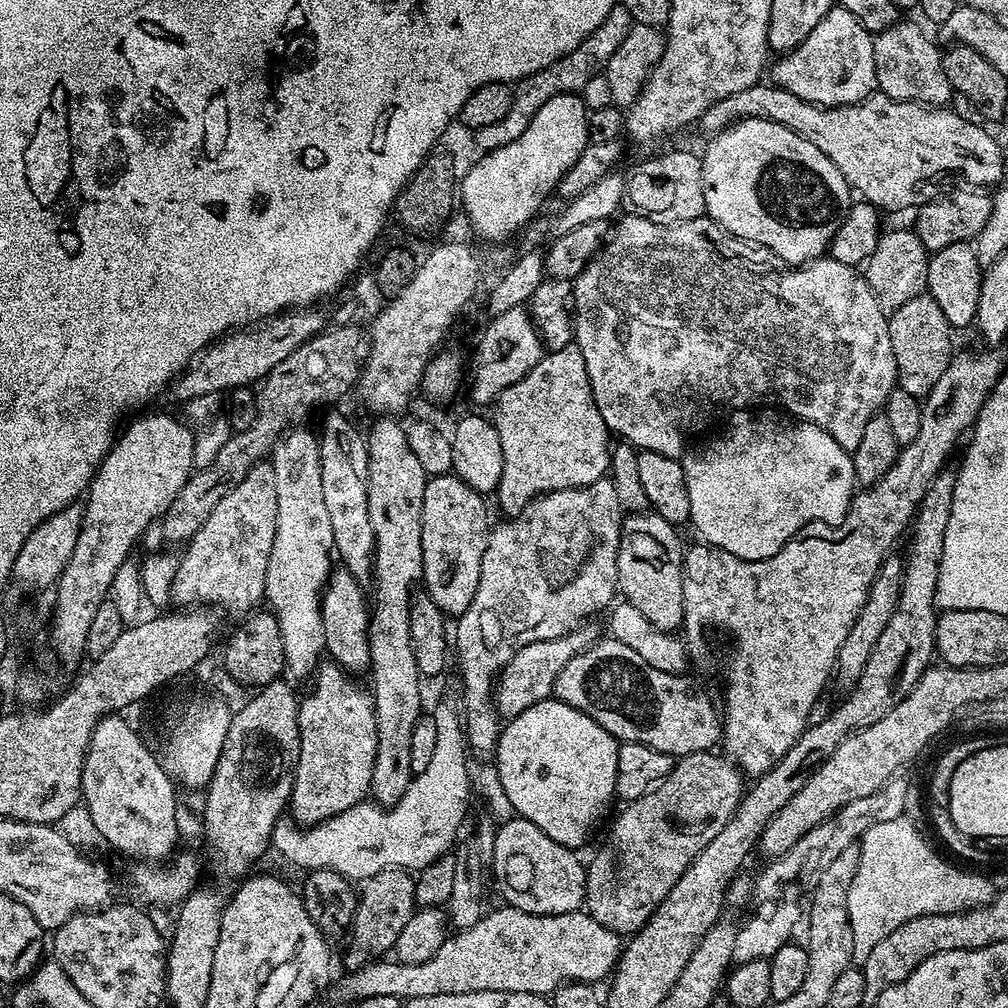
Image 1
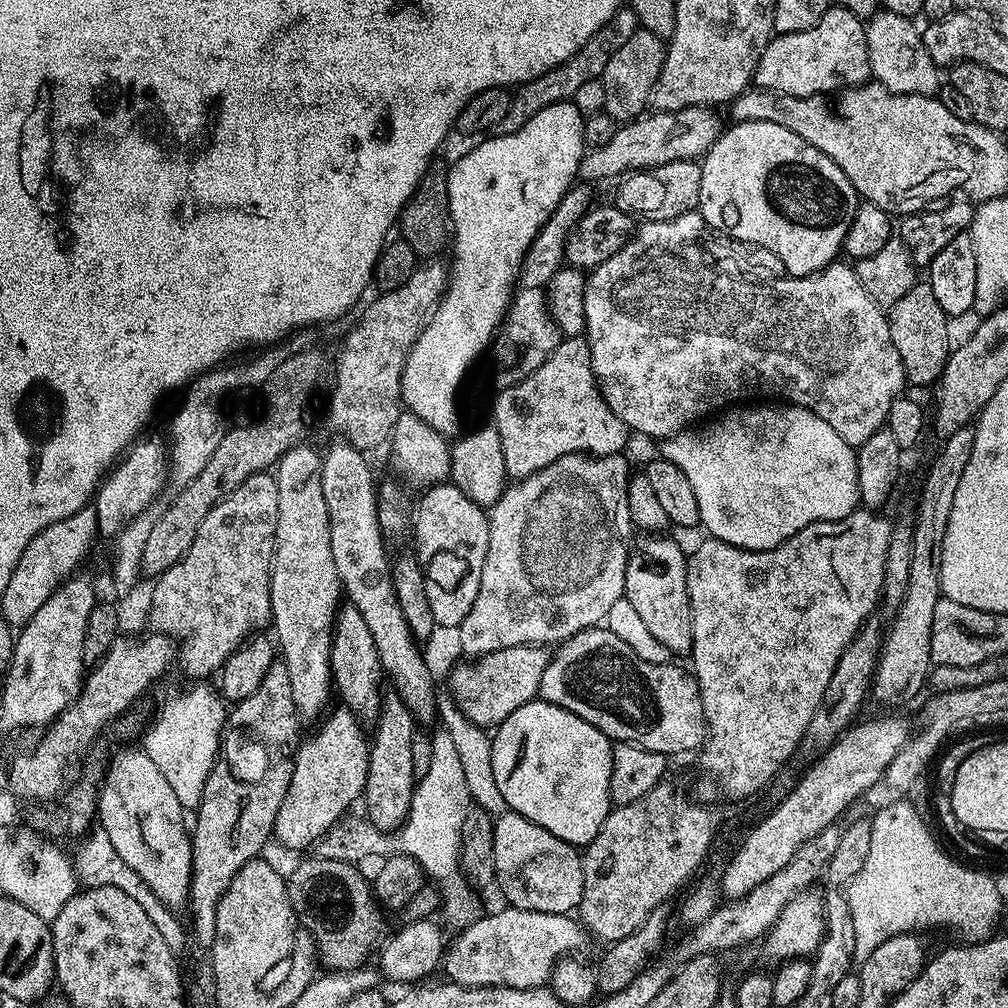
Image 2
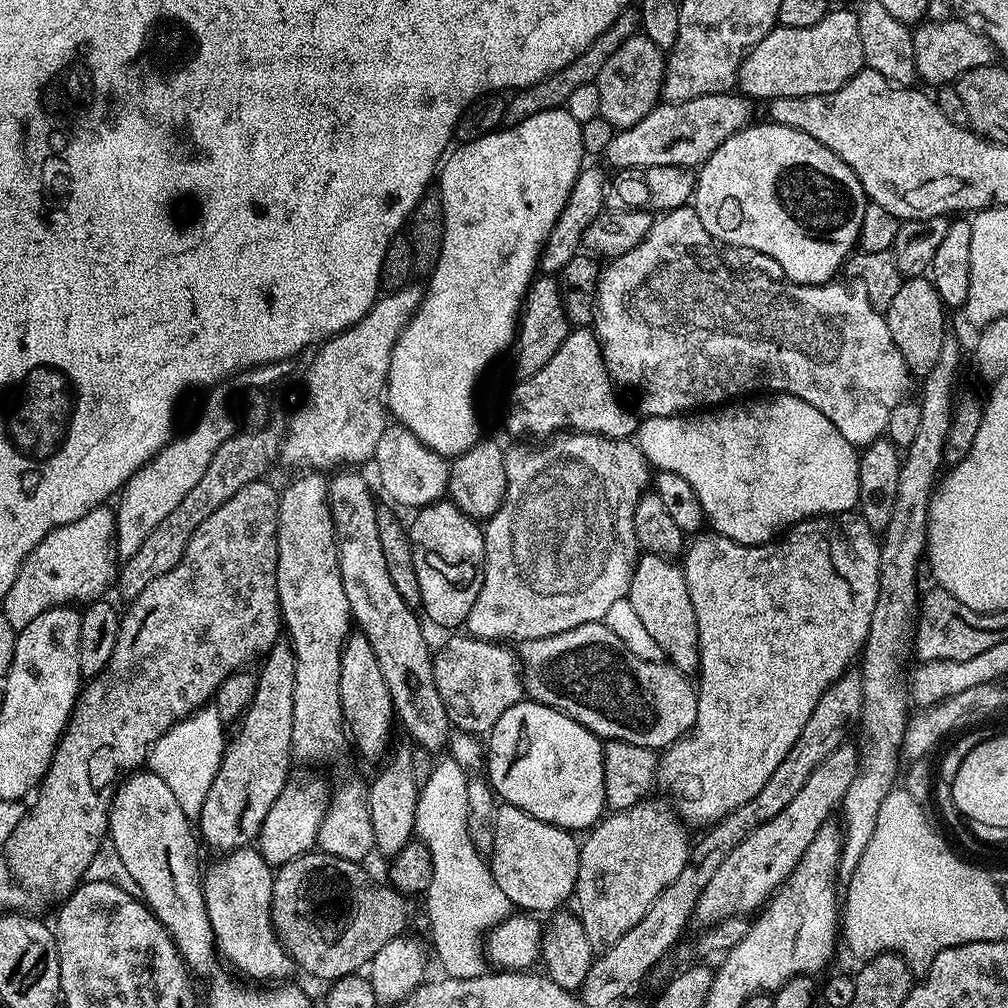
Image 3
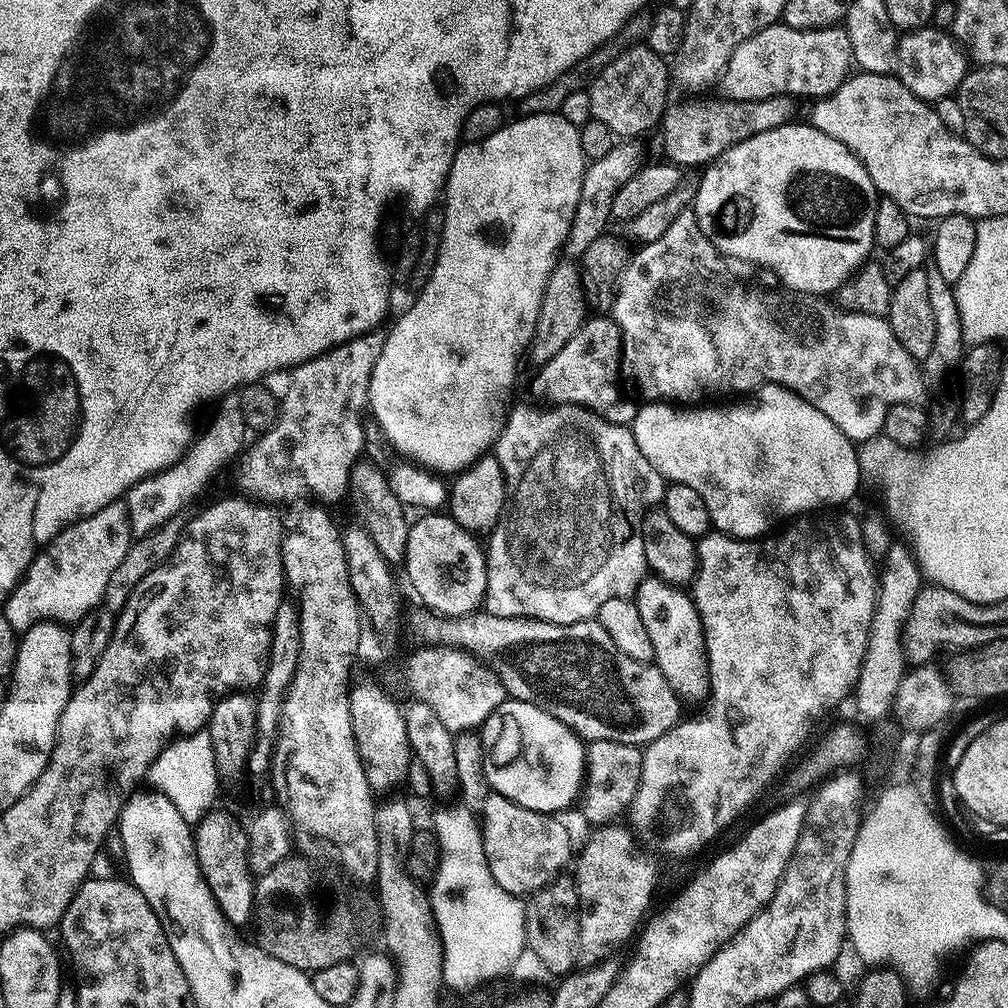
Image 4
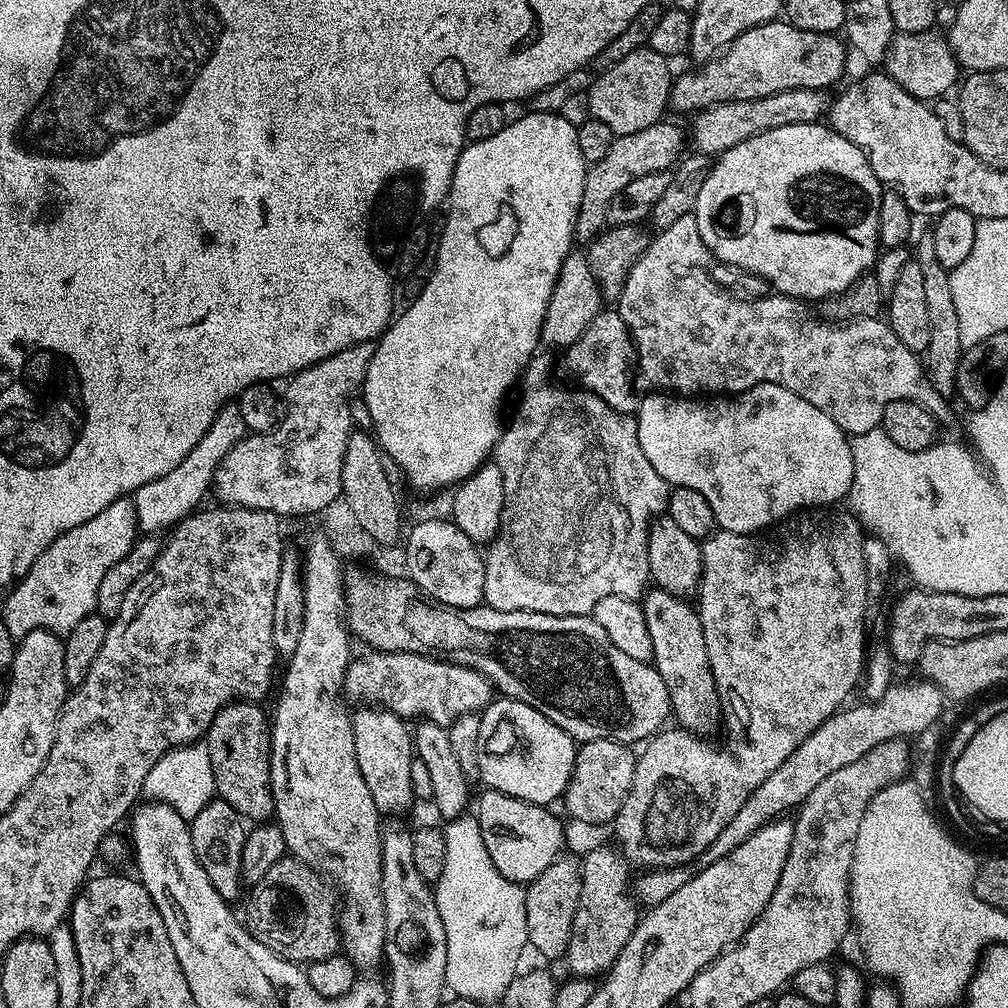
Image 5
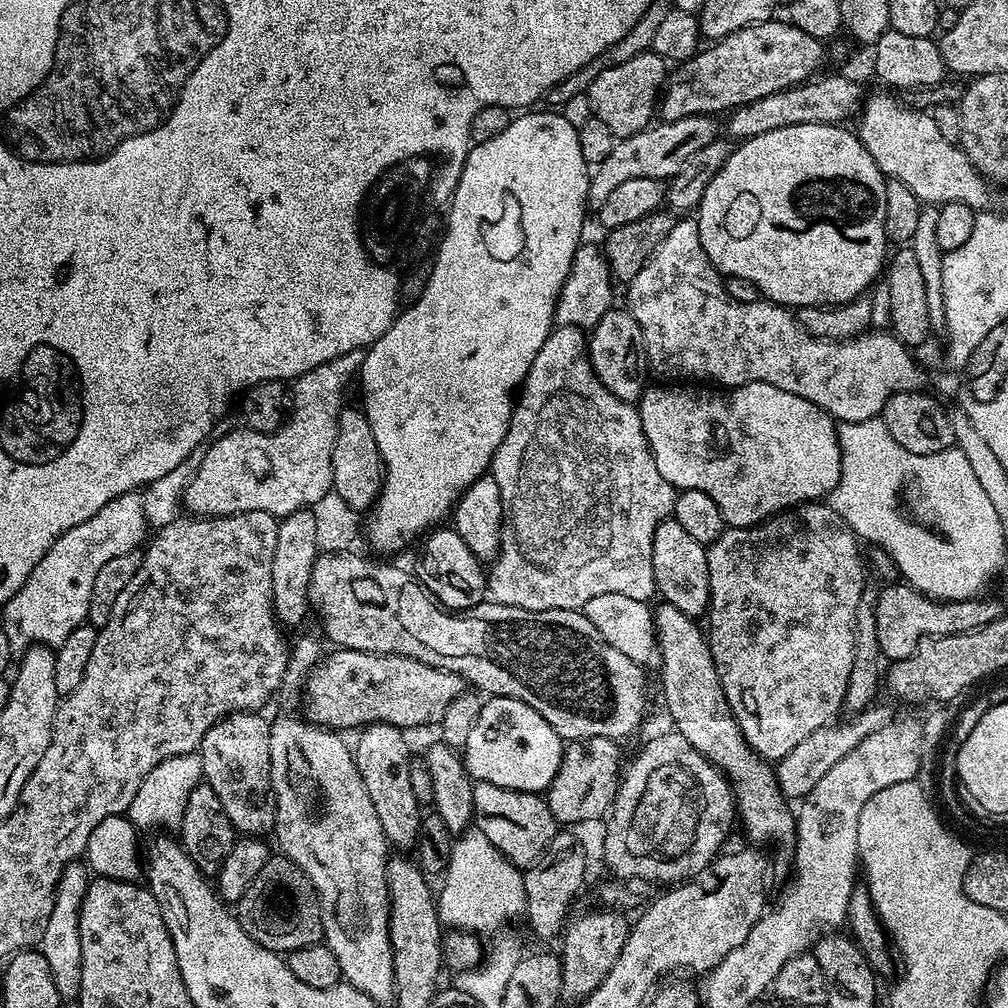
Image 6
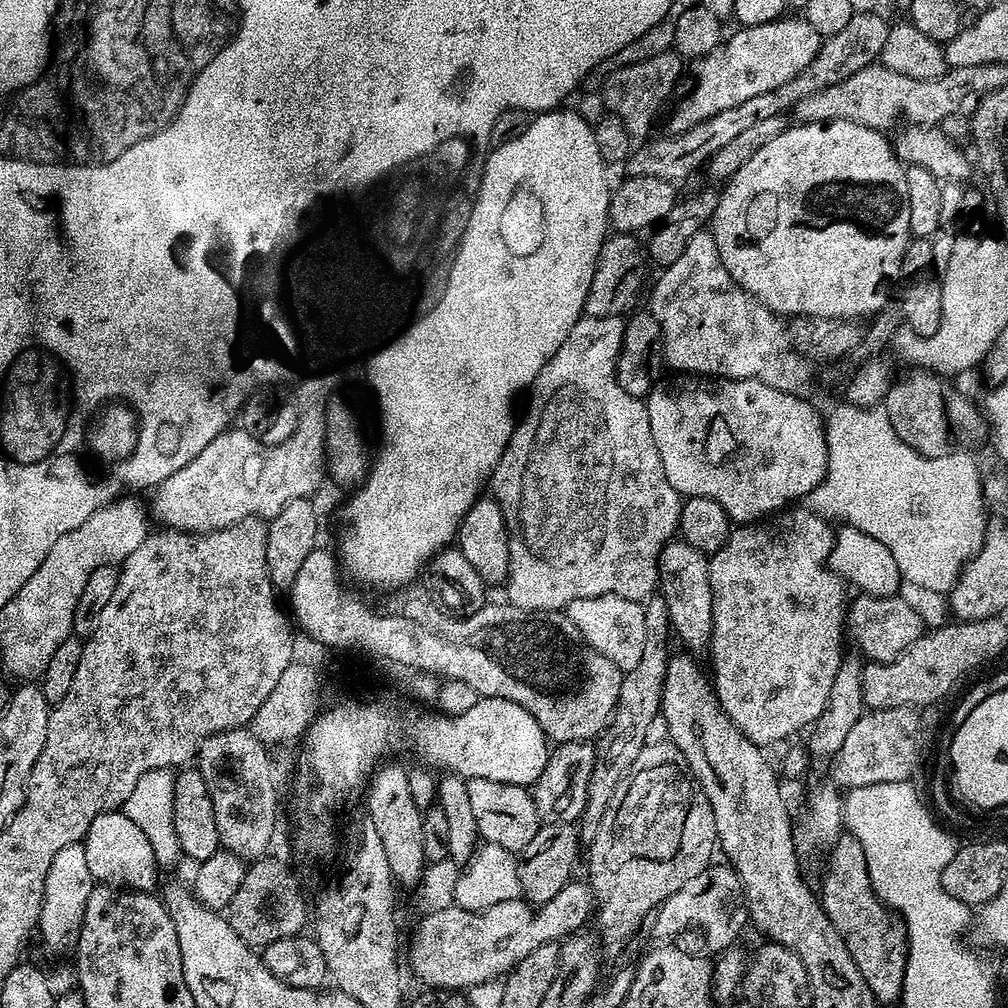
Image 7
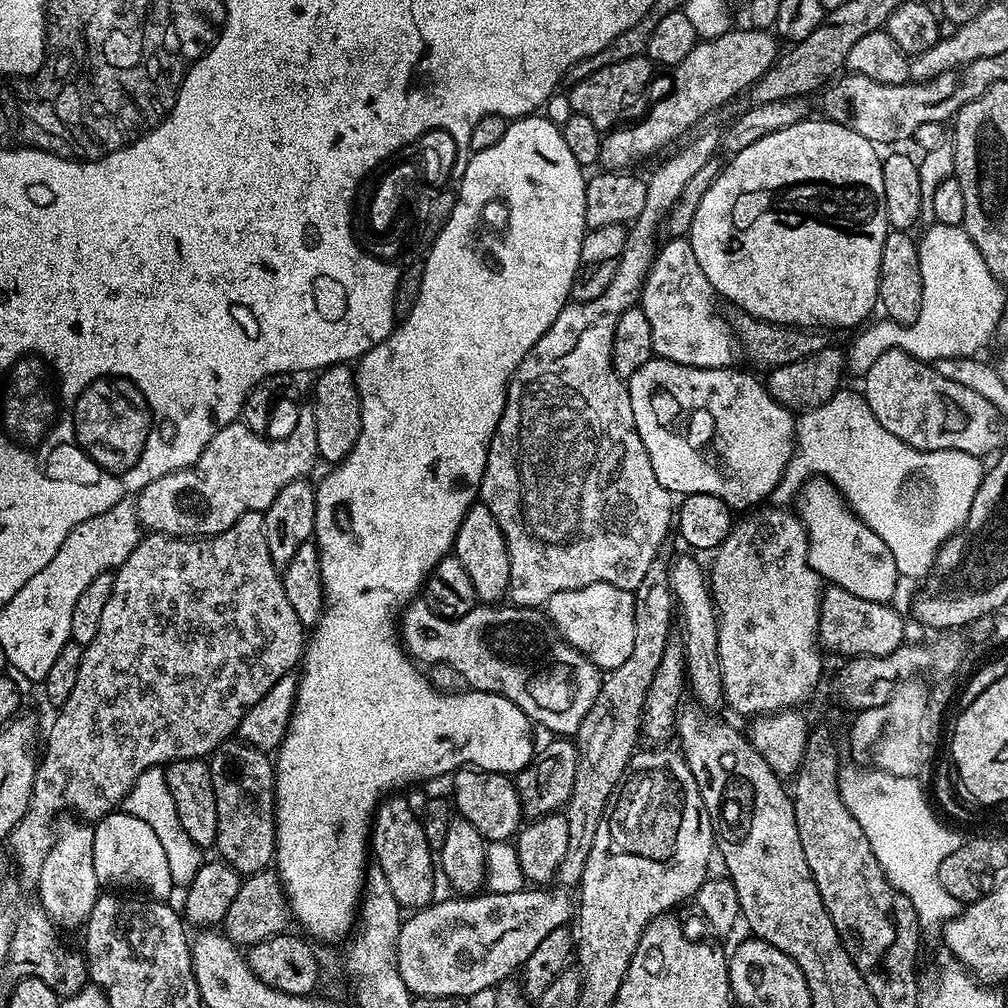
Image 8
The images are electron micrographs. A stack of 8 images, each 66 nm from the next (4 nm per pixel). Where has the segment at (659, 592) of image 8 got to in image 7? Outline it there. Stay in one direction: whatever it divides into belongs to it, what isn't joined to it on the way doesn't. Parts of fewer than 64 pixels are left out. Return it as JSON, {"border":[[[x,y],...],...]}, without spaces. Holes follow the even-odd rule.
{"border":[[[656,594],[651,597],[643,605],[644,617],[646,618],[646,642],[642,646],[642,656],[638,658],[638,662],[633,668],[627,669],[623,673],[624,681],[620,687],[620,697],[616,703],[616,711],[606,729],[606,737],[604,748],[599,753],[596,761],[596,768],[592,771],[592,781],[590,782],[590,790],[588,791],[588,801],[586,802],[586,810],[582,817],[583,831],[588,834],[595,834],[600,829],[600,823],[604,817],[604,813],[608,811],[609,804],[612,803],[617,795],[618,789],[621,787],[622,781],[631,773],[632,763],[638,758],[638,754],[644,749],[645,744],[649,743],[650,736],[648,731],[652,728],[652,723],[657,723],[658,713],[662,708],[664,698],[664,679],[666,678],[666,666],[670,649],[668,649],[668,636],[670,637],[670,625],[668,622],[668,611],[666,610],[666,602],[663,596]]]}

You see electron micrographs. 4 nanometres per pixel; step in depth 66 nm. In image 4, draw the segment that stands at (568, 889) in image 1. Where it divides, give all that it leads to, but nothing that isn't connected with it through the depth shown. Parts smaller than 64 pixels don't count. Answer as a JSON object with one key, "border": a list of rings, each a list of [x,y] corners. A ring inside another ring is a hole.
{"border":[[[495,794],[488,795],[478,816],[482,821],[484,853],[490,874],[494,874],[494,880],[510,894],[531,897],[561,875],[567,864],[569,867],[574,848],[572,852],[572,836],[560,821],[563,819],[547,812],[526,810],[526,806],[518,806],[510,802],[510,798]]]}

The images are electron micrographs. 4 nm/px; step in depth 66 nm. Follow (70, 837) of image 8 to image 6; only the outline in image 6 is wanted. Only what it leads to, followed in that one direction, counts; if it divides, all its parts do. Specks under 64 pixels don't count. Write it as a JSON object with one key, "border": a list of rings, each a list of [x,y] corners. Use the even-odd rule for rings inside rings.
{"border":[[[83,863],[68,864],[56,887],[56,901],[50,919],[46,922],[46,931],[42,933],[38,950],[50,966],[50,974],[56,979],[61,1001],[75,1001],[82,986],[82,942],[80,941],[80,907],[84,895],[88,892],[90,872]]]}

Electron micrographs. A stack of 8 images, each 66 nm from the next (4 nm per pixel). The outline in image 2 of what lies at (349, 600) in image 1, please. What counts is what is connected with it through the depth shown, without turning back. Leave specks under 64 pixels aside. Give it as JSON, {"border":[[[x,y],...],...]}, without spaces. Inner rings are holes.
{"border":[[[344,602],[336,610],[336,620],[332,624],[332,645],[330,646],[330,666],[332,667],[332,683],[335,691],[340,692],[339,703],[354,713],[361,721],[375,721],[382,699],[380,680],[382,669],[374,637],[370,634],[370,626],[366,626],[366,618],[353,604]]]}

